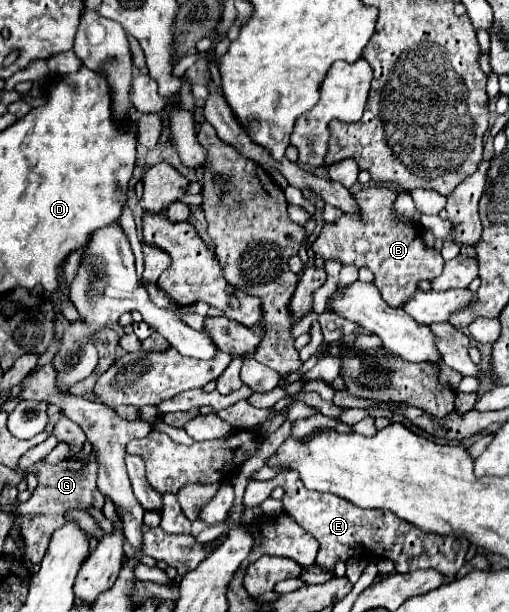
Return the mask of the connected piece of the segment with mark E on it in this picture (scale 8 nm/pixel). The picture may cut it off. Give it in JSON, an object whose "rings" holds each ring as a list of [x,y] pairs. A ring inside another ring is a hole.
{"rings":[[[297,470],[279,472],[273,480],[265,480],[265,482],[251,480],[247,484],[243,504],[245,506],[261,504],[269,496],[269,490],[277,486],[285,490],[283,504],[285,504],[287,514],[291,514],[301,528],[305,528],[311,536],[319,540],[321,546],[317,554],[317,564],[325,570],[333,570],[337,560],[347,560],[349,556],[379,556],[379,558],[391,560],[397,572],[411,572],[417,568],[435,568],[443,572],[447,580],[453,580],[457,570],[465,562],[465,554],[469,548],[469,542],[465,542],[465,538],[425,534],[417,530],[413,524],[385,510],[363,510],[333,494],[307,490]]]}

